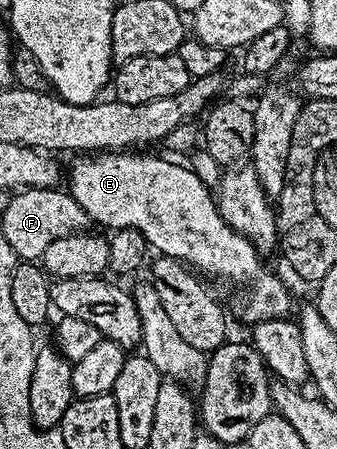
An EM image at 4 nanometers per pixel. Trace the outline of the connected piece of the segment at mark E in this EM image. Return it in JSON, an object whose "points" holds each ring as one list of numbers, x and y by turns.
{"points":[[126,149,124,151,106,151,104,153,85,153,73,163,73,168,68,168,67,171,67,190,72,195,75,201,79,201,79,205,84,209,90,217,90,220,94,224,102,223,103,226,109,227,108,229,120,229,126,227,127,229,135,229,143,233,145,240,149,242,150,248,154,252,160,253,161,255,169,255,172,259,179,259,184,261,186,264,192,265,194,268,199,267,203,271,207,271,211,275,218,275,221,279,230,279,237,287,242,287,245,290,245,295,249,298,249,304,245,307,245,319,246,324,252,325,258,323,260,319,280,319,288,316,289,312,289,291,276,279,275,276,269,275,267,268,261,264,262,256,259,251,254,247,252,240,248,239,247,236,241,235,239,232,232,228,220,215,220,209,218,207,214,192,208,187,203,181,199,181,199,177,195,174,192,166,186,165,185,167,181,163,172,163,169,159,160,159,157,155,143,155,147,153,134,153,132,150]]}

